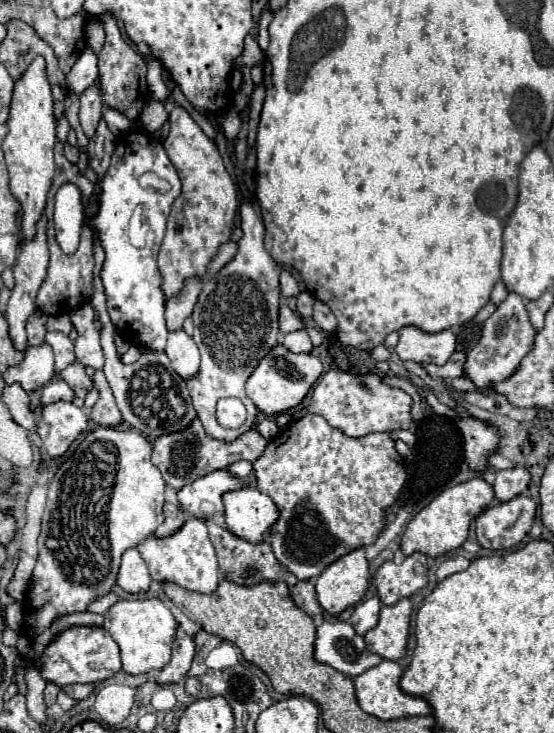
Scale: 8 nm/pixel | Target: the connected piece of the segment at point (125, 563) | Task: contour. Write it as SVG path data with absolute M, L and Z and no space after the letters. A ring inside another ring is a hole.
M127 549L121 557L121 569L117 573L117 585L125 589L127 593L145 593L149 591L151 575L147 571L147 565L143 563L137 549Z

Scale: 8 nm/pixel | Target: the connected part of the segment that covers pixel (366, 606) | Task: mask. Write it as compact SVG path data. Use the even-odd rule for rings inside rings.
M371 597L363 603L359 603L351 615L351 623L359 635L365 635L375 623L379 621L379 611L381 611L381 601L377 597Z

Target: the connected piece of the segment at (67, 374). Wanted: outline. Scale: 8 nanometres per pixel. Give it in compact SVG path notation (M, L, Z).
M79 361L71 363L71 365L69 365L65 371L61 371L59 375L61 375L63 381L67 381L67 383L73 387L75 395L81 397L81 399L89 393L91 385L93 385L93 383L91 383L91 377L85 373L85 367L83 367Z

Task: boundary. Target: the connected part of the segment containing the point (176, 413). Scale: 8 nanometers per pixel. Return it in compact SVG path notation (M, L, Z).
M93 229L93 257L95 257L95 279L93 279L93 287L95 293L89 301L89 305L93 307L93 311L97 313L97 319L101 321L101 345L103 345L103 353L105 353L105 365L103 365L103 373L107 377L107 383L113 391L113 397L117 401L117 407L123 415L123 421L127 421L133 429L143 431L145 435L149 435L151 439L171 433L171 431L181 431L183 427L187 427L187 423L191 423L191 419L195 419L195 409L191 405L191 397L185 385L185 379L181 375L175 373L175 369L171 367L169 359L165 353L157 353L155 349L147 347L143 351L143 355L139 357L139 361L125 365L121 363L117 351L115 351L115 325L109 317L107 311L107 297L105 297L105 289L101 283L101 267L105 261L105 251L99 243L99 235Z

